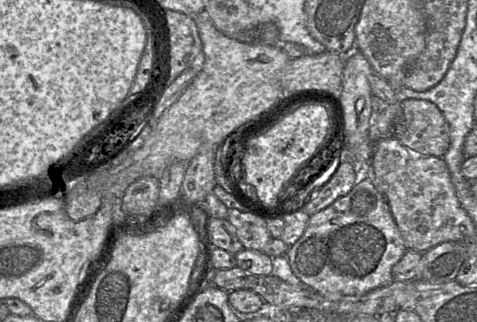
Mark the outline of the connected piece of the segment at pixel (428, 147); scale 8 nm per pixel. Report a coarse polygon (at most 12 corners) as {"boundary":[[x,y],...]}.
{"boundary":[[426,100],[399,102],[392,136],[417,153],[443,157],[450,132]]}

